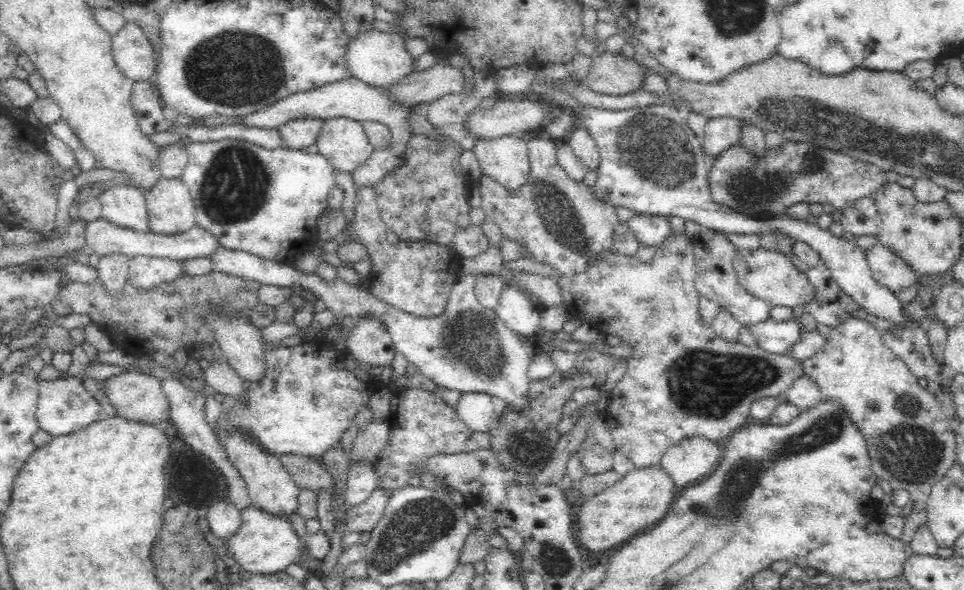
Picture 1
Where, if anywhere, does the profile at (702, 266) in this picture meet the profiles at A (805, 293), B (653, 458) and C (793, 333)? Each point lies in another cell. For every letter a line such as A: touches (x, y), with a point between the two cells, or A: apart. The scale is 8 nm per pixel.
A: touches (743, 287)
B: touches (694, 268)
C: touches (757, 322)

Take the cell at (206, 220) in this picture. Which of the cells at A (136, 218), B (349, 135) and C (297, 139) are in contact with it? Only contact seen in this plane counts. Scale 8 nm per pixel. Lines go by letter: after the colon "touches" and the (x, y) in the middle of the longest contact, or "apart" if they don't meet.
A: apart
B: touches (327, 160)
C: touches (294, 148)

